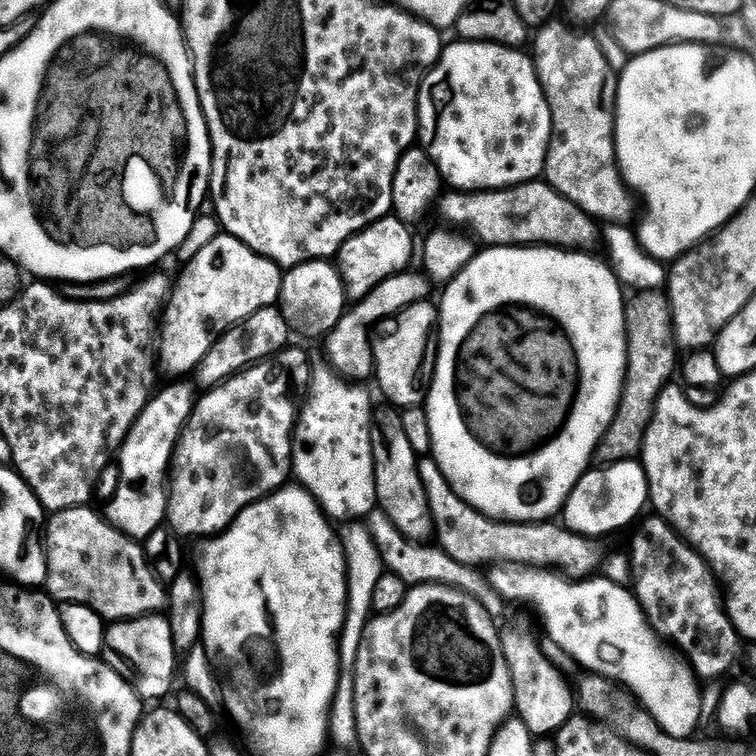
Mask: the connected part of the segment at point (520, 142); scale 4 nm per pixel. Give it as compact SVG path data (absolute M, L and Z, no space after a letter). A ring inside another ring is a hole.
M460 40L443 49L439 62L425 75L420 86L420 105L418 106L418 140L429 158L438 166L440 179L445 185L462 192L487 192L502 188L515 188L517 184L529 184L532 180L540 180L544 163L548 157L548 147L552 141L552 115L546 102L546 94L540 85L540 76L531 55L523 56L523 51L504 48L500 44L479 44L469 40Z

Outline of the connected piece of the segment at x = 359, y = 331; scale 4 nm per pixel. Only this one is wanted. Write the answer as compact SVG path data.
M405 270L399 272L397 276L386 278L386 282L374 286L370 294L355 301L323 341L324 348L328 351L327 363L332 371L348 382L371 381L376 371L376 350L372 327L382 323L383 320L391 321L418 300L428 300L430 296L428 288L430 289L429 281L419 271Z

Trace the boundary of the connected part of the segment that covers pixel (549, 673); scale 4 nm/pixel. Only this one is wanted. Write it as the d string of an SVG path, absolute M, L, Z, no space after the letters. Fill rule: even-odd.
M520 632L505 635L502 640L504 656L508 659L512 675L512 689L516 695L515 715L532 731L533 737L548 738L559 732L567 720L572 719L578 705L573 691L560 681L560 676L544 661L544 652L528 636Z

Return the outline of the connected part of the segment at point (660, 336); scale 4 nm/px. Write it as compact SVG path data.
M663 291L643 292L633 295L627 301L624 309L624 329L628 335L628 365L626 366L626 374L624 375L624 389L620 395L620 401L616 407L614 418L610 422L610 426L606 430L606 434L602 434L602 438L596 447L594 457L595 463L600 466L617 464L623 460L636 460L643 453L644 439L648 433L650 422L654 418L654 410L658 398L662 394L664 388L669 387L672 375L677 375L678 362L676 366L676 352L678 353L678 345L676 343L675 333L672 331L672 306L668 302L668 297Z

